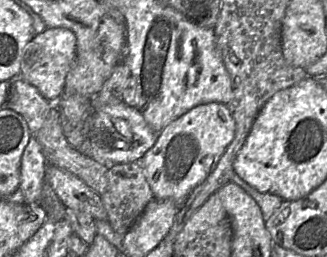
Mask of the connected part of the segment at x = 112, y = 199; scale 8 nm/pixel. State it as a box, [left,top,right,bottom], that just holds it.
[101,161,153,236]

